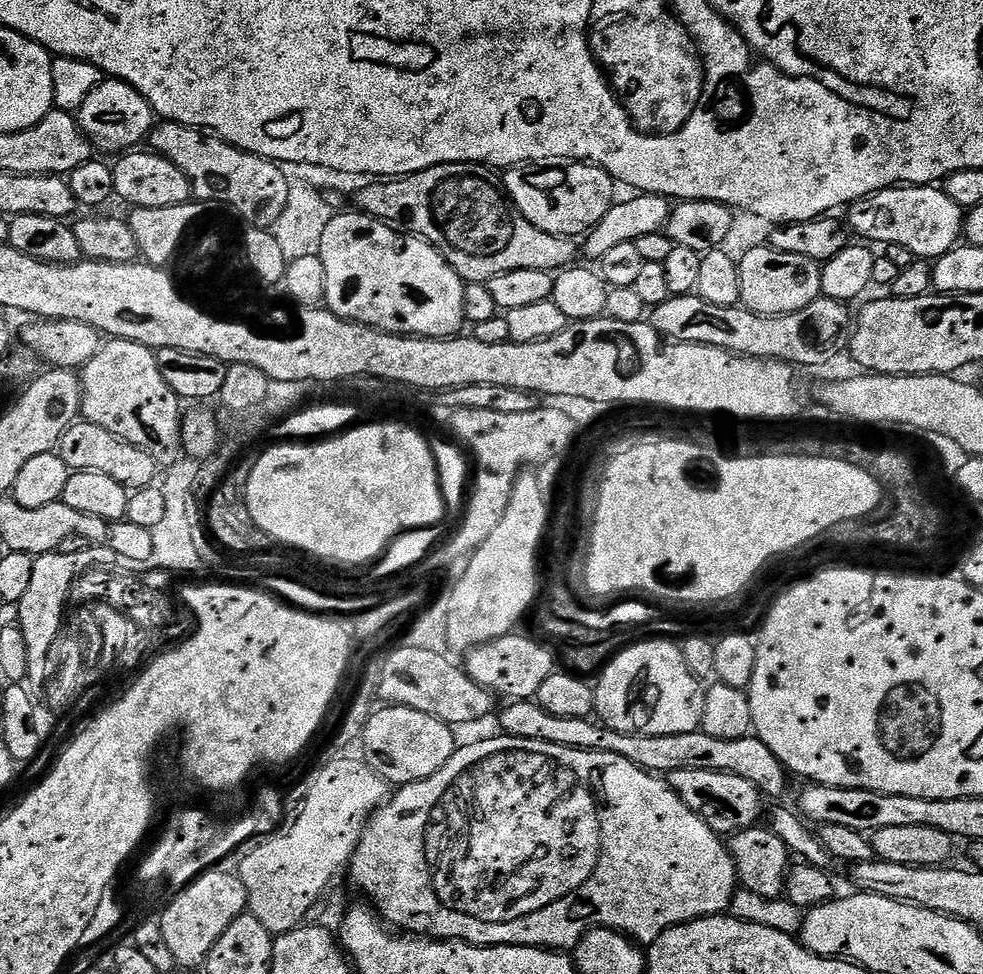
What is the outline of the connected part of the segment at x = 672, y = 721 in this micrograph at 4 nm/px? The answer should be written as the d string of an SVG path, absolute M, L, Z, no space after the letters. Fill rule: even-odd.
M651 638L617 651L595 681L595 715L605 728L626 734L690 734L702 722L705 685L686 670L679 643Z

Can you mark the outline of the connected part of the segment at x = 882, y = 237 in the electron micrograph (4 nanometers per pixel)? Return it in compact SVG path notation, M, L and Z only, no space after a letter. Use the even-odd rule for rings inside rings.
M897 186L895 188L887 188L882 192L877 192L867 202L851 205L847 209L848 222L847 227L853 232L856 231L861 241L870 242L873 240L876 244L887 246L904 246L906 250L910 250L910 254L921 260L935 262L944 256L947 252L952 251L961 243L962 233L966 228L966 212L965 209L958 206L958 202L954 202L945 194L943 187L940 186Z

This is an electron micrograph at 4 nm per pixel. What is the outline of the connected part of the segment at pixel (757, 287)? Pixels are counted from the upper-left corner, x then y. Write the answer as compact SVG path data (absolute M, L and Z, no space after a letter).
M771 246L752 250L739 262L740 304L759 316L794 314L821 295L821 265L800 254L783 253Z

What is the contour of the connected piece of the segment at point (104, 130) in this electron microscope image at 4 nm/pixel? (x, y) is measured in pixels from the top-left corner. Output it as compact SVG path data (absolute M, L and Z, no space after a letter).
M111 78L105 79L98 90L94 90L94 94L90 94L86 102L82 102L78 119L80 129L86 133L97 153L127 154L139 149L154 127L154 113L150 102L146 102L146 98L142 98L142 94L134 90L134 86Z

